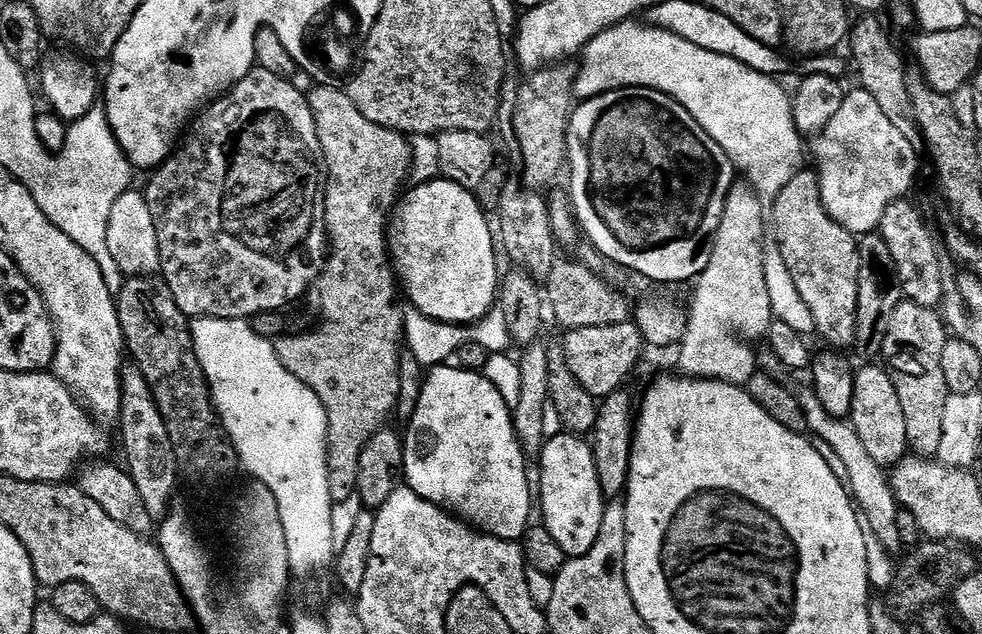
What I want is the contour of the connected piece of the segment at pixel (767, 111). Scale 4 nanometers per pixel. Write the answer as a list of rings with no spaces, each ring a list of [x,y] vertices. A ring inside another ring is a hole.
[[[630,19],[623,24],[615,24],[585,46],[576,74],[575,99],[580,102],[593,100],[595,96],[617,92],[620,88],[653,88],[674,98],[692,115],[694,122],[698,122],[698,126],[702,126],[702,130],[706,130],[706,134],[726,150],[733,169],[737,173],[744,172],[743,179],[748,187],[765,201],[775,201],[782,186],[786,186],[786,182],[805,167],[805,137],[796,128],[796,118],[792,113],[793,97],[780,85],[783,83],[750,70],[734,58],[702,50],[702,46],[694,46],[694,42],[686,42],[686,38],[678,34],[670,34],[644,22],[636,23],[640,22]]]

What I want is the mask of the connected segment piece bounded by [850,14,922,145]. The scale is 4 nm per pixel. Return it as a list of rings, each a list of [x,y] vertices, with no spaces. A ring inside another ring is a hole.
[[[864,14],[860,21],[850,28],[850,45],[852,44],[852,60],[856,63],[856,72],[860,75],[859,87],[882,109],[891,124],[914,145],[921,143],[920,127],[914,118],[914,102],[908,89],[909,69],[904,68],[904,56],[896,49],[894,41],[888,37],[881,17],[876,14]]]

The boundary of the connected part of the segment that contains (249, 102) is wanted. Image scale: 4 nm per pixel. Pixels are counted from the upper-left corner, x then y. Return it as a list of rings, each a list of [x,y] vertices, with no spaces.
[[[262,67],[253,68],[246,78],[242,78],[242,82],[233,86],[230,92],[225,92],[219,100],[212,101],[195,117],[186,139],[151,173],[152,181],[148,188],[143,189],[146,202],[150,206],[150,214],[154,214],[154,230],[158,230],[159,275],[170,286],[174,302],[178,302],[184,315],[189,318],[209,316],[219,320],[248,320],[262,312],[279,313],[280,308],[294,303],[299,296],[309,295],[312,285],[316,283],[316,277],[320,275],[327,261],[330,237],[328,226],[324,223],[320,139],[307,95],[303,91],[300,93],[292,83],[291,79],[270,74]]]

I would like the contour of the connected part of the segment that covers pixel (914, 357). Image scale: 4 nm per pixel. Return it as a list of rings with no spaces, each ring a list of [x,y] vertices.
[[[903,299],[894,310],[889,334],[883,346],[883,359],[888,359],[886,371],[890,382],[894,382],[894,390],[898,390],[898,402],[902,402],[902,414],[906,417],[908,447],[915,455],[925,458],[935,458],[938,445],[942,442],[942,417],[946,414],[946,402],[950,395],[946,377],[942,375],[942,350],[949,339],[950,333],[944,327],[944,321],[937,309],[923,308],[913,300]]]

